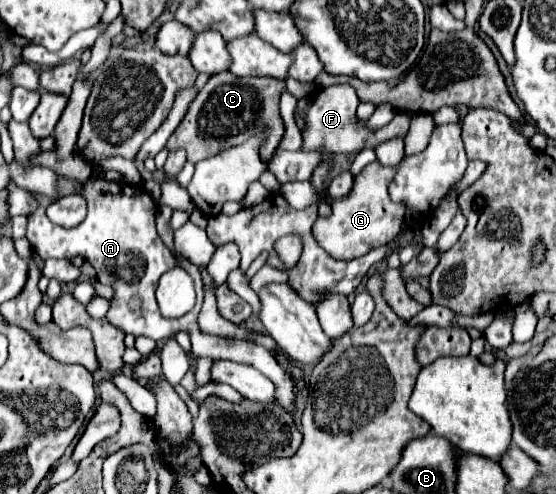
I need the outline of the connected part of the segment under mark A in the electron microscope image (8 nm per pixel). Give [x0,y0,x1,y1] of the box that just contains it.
[26,175,296,411]

